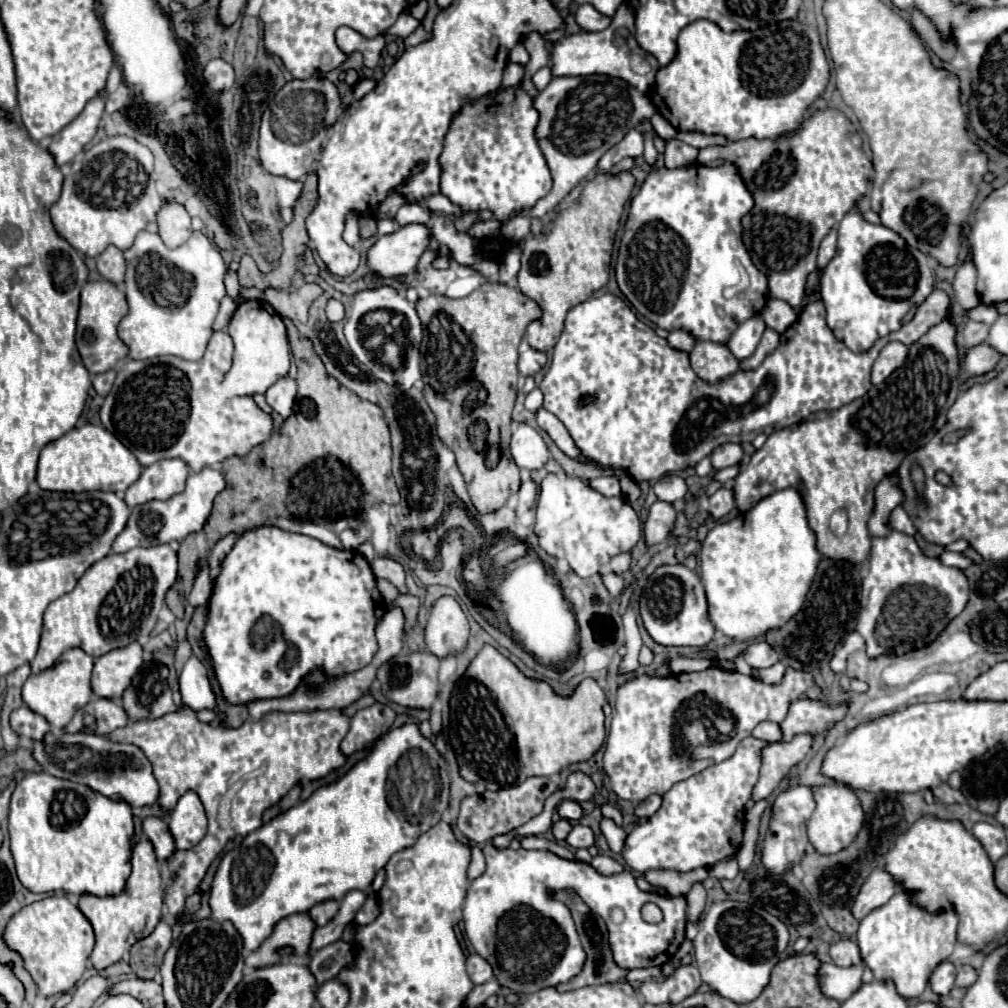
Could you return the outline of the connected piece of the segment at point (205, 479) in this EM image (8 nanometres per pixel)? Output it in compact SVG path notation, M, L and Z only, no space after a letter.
M204 468L196 474L190 474L186 480L184 492L180 492L164 502L154 500L154 502L146 502L142 506L136 506L128 518L124 532L114 540L112 552L124 554L126 550L132 550L136 546L158 546L158 544L168 544L172 540L182 542L188 534L200 532L212 512L214 498L224 488L226 488L226 478L224 478L224 472L218 468Z

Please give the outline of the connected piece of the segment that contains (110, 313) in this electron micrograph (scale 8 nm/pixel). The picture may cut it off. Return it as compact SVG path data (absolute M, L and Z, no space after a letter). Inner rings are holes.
M100 280L100 282L88 282L82 288L80 296L80 314L78 314L78 328L76 328L76 346L80 350L80 356L84 360L84 366L90 374L100 374L116 366L118 360L128 356L128 348L118 338L116 328L118 322L126 316L128 304L126 296L120 288L114 284Z

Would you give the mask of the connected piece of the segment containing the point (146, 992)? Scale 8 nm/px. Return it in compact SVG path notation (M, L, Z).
M132 978L132 980L118 980L112 986L108 986L108 994L130 994L134 998L138 998L140 1002L160 996L160 982L156 980L140 980L140 978Z

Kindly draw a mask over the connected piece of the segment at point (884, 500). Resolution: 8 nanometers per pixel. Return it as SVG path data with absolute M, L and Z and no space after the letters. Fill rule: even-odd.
M884 478L878 486L876 486L876 506L872 512L872 518L868 522L870 534L872 536L882 536L884 524L890 516L890 512L900 506L904 502L904 492L900 488L900 480L894 478Z

